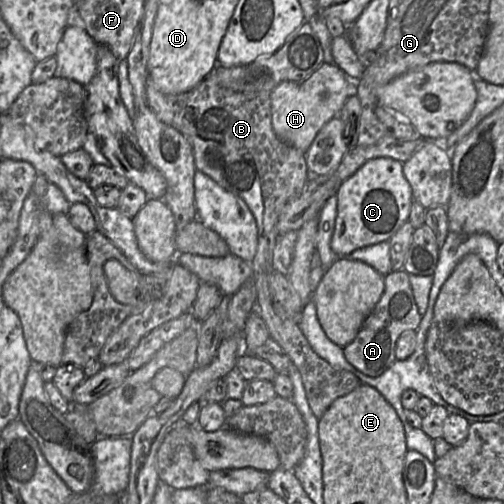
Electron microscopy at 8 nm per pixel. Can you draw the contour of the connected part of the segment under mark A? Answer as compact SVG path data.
M404 270L391 271L384 276L384 292L364 320L354 340L343 347L346 360L362 373L377 377L396 360L395 348L400 334L405 330L417 330L422 316L412 293L409 274Z

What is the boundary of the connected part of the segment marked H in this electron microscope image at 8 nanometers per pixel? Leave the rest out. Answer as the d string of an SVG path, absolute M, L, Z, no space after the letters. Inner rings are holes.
M323 63L304 81L283 81L273 89L273 130L280 140L306 153L321 128L338 116L348 97L349 83L344 71L334 63Z

